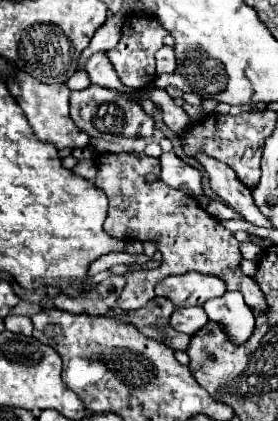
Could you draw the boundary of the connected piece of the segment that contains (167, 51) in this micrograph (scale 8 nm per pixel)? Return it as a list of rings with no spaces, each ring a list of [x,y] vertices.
[[[162,47],[156,53],[156,73],[172,73],[176,69],[176,57],[172,47]]]

